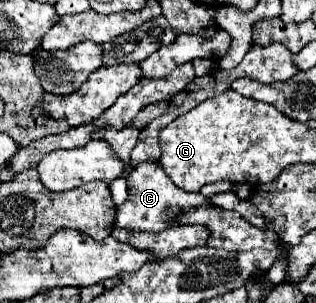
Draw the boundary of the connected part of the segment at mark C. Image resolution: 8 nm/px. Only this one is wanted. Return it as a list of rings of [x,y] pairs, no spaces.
[[[141,162],[133,168],[133,172],[127,176],[129,196],[123,206],[117,208],[117,226],[129,228],[129,230],[141,230],[141,232],[161,232],[165,228],[171,228],[175,224],[203,224],[211,230],[211,238],[207,242],[209,248],[223,248],[223,250],[253,250],[253,248],[265,248],[273,250],[279,246],[279,236],[273,234],[273,230],[257,228],[249,222],[245,222],[237,212],[221,210],[209,204],[209,200],[203,194],[193,194],[177,188],[169,176],[163,172],[161,166],[153,162]]]

